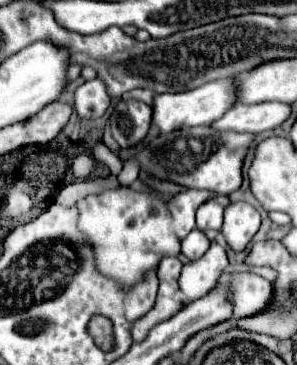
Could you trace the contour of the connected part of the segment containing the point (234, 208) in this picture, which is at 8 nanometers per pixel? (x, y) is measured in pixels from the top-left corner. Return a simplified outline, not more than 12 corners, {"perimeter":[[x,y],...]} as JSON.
{"perimeter":[[230,203],[222,235],[232,251],[244,251],[260,229],[260,213]]}

